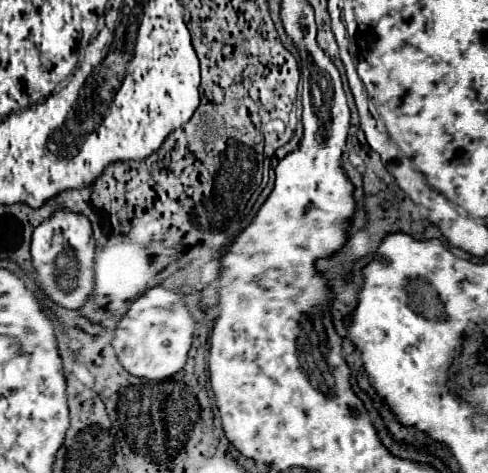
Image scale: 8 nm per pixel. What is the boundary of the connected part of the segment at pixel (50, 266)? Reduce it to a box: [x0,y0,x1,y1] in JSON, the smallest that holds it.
[31,211,95,309]

